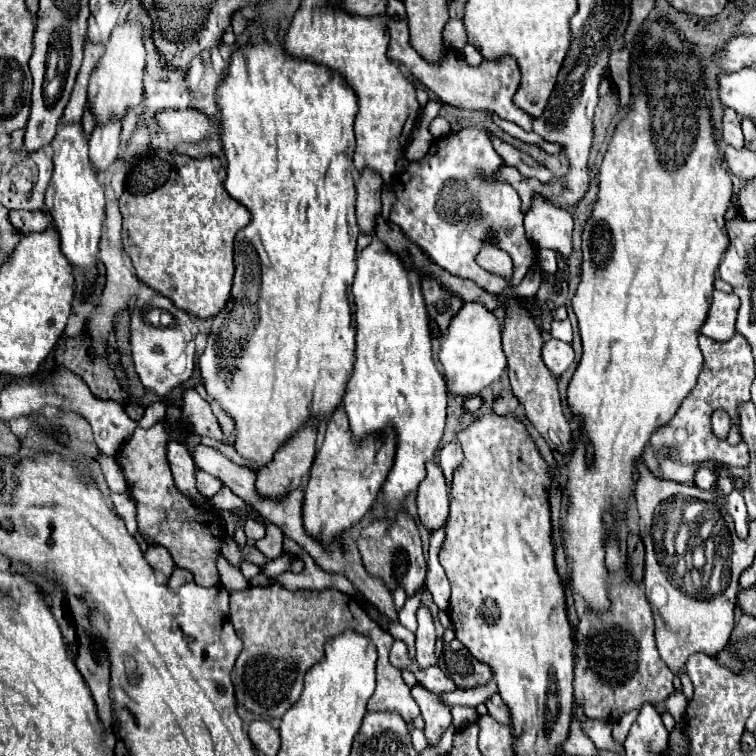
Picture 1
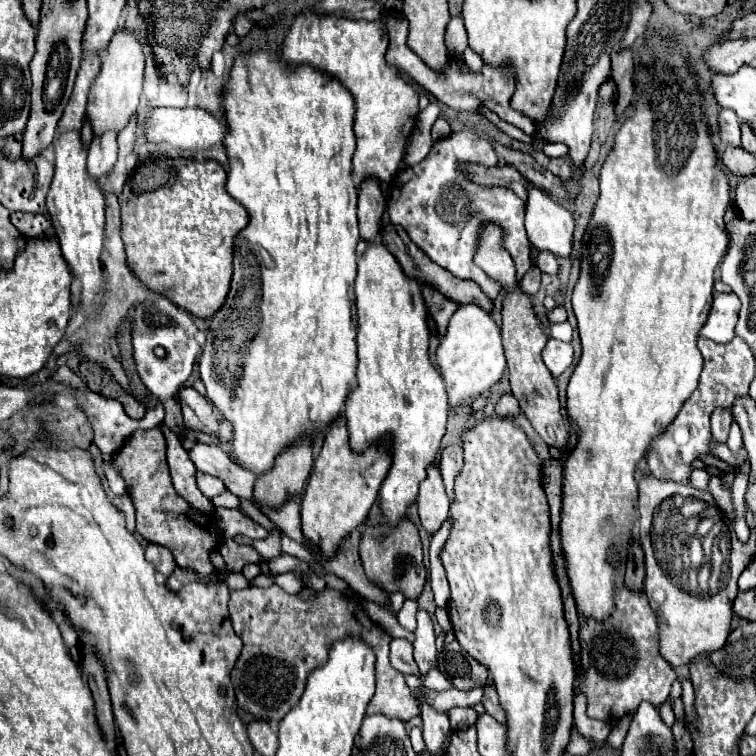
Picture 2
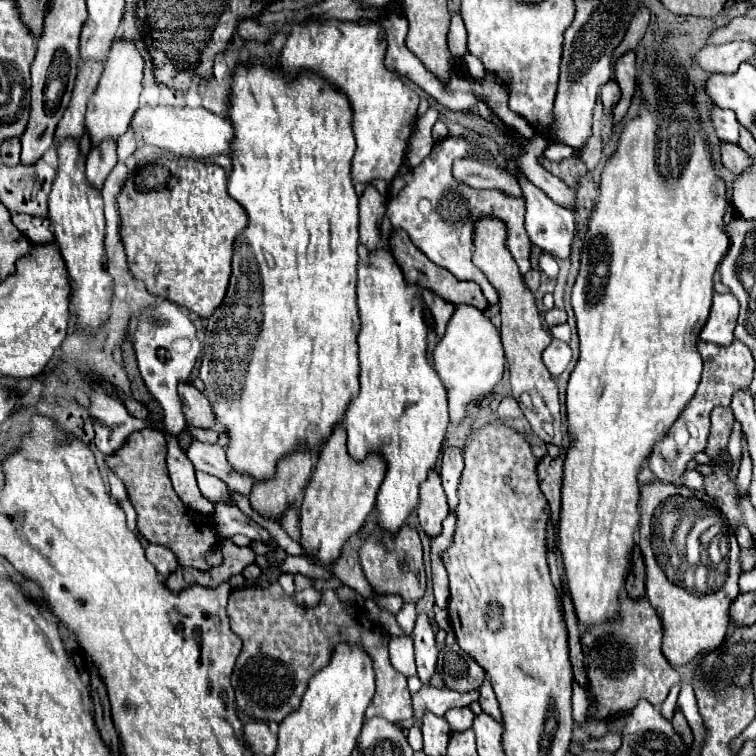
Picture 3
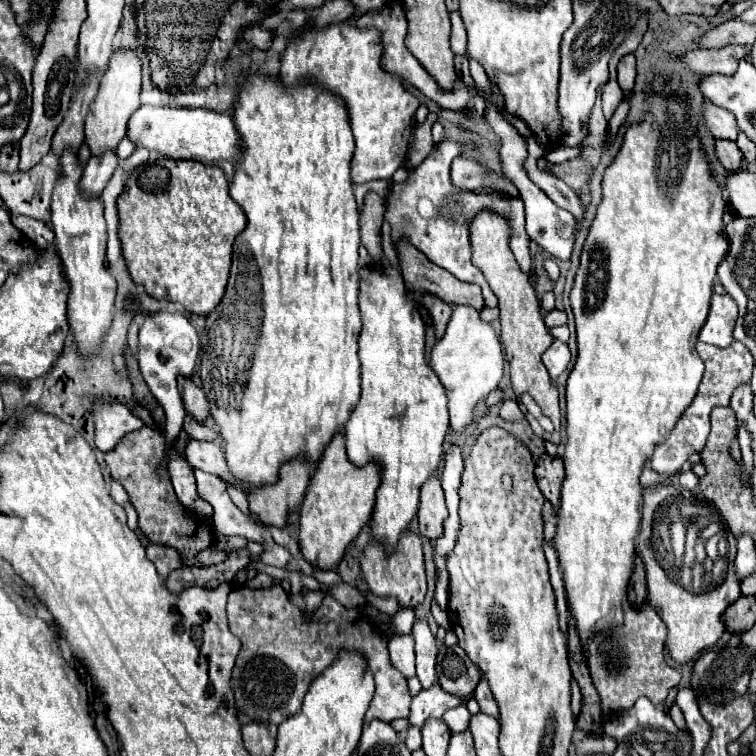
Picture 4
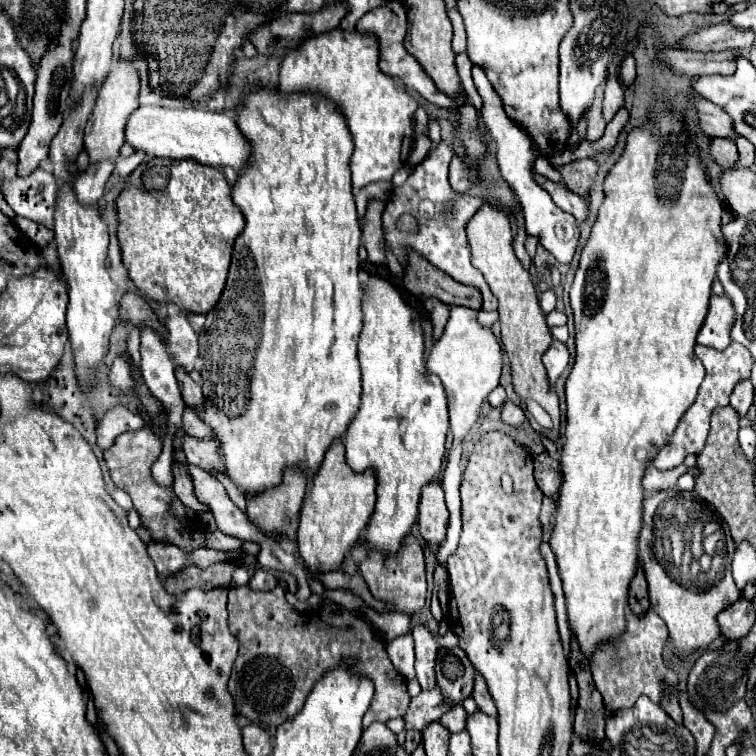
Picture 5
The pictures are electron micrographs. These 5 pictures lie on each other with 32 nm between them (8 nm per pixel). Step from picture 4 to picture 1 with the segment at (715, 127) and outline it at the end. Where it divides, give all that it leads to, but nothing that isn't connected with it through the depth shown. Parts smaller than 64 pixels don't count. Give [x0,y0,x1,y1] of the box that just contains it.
[722,108,744,148]

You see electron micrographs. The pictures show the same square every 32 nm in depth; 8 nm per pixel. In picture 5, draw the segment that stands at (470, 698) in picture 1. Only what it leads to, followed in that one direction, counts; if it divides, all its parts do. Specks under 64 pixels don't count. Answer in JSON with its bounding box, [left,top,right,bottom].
[404,686,452,730]

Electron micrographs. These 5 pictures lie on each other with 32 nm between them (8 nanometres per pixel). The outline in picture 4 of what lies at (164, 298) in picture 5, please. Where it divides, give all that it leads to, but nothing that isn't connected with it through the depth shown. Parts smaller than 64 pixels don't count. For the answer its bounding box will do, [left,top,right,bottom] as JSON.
[118,160,246,316]

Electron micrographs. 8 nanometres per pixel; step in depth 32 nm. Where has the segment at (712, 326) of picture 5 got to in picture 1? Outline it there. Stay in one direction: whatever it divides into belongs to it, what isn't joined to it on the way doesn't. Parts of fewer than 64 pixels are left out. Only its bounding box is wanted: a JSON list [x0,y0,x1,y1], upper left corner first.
[700,290,740,342]

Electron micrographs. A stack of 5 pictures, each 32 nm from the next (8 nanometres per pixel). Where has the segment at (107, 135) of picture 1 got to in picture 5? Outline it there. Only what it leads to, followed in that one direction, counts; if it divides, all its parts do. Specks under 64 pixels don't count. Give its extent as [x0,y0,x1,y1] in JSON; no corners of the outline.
[74,162,114,206]

